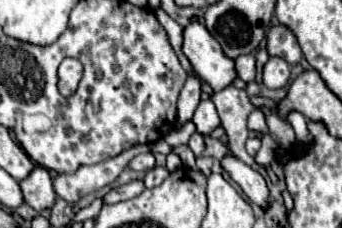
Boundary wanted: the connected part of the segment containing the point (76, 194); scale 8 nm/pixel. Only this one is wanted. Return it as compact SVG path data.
M135 145L135 147L119 153L113 159L107 159L107 161L101 161L95 165L83 165L83 167L79 167L79 171L75 171L71 175L65 175L65 173L57 175L53 179L55 193L69 203L77 203L87 193L99 191L105 185L113 183L121 175L121 171L127 167L127 163L139 153L153 153L153 149L151 149L151 145Z

